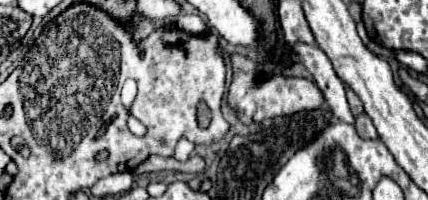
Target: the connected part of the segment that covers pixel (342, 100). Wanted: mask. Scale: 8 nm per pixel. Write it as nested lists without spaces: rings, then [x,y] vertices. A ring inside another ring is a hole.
[[[295,42],[295,44],[287,44],[287,46],[301,58],[303,66],[313,74],[313,80],[319,86],[319,90],[323,92],[327,104],[333,108],[333,114],[337,118],[353,124],[355,118],[349,110],[347,98],[345,98],[345,84],[335,74],[327,54],[319,46],[309,46],[305,42]]]

